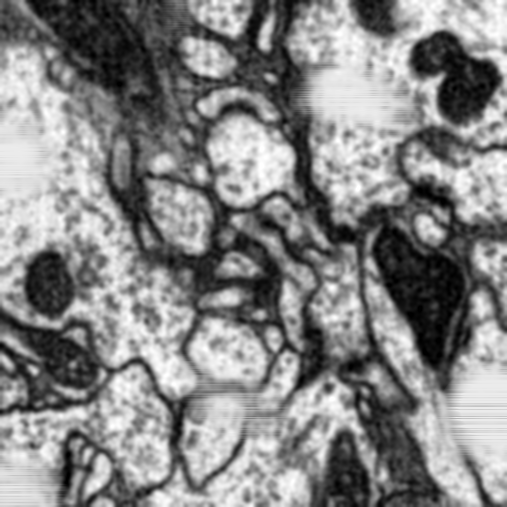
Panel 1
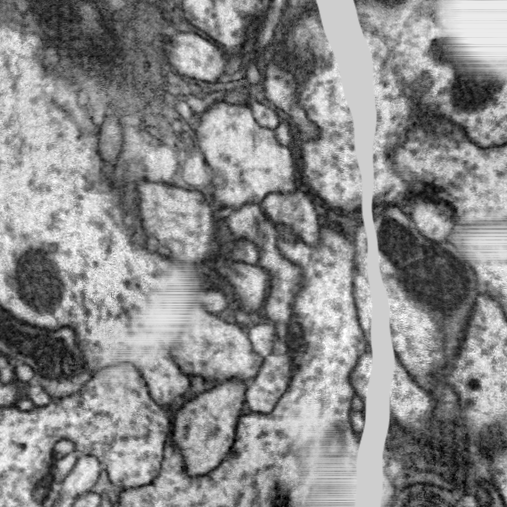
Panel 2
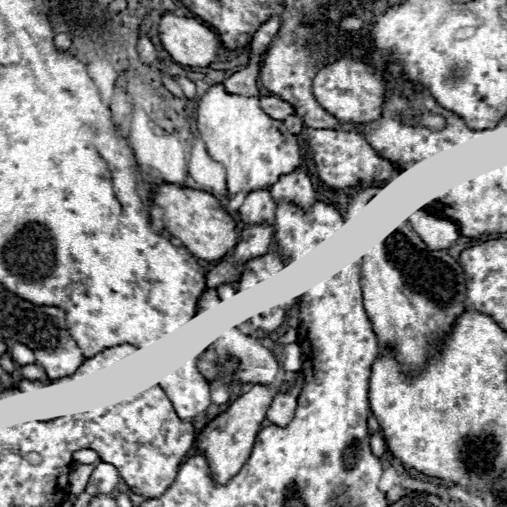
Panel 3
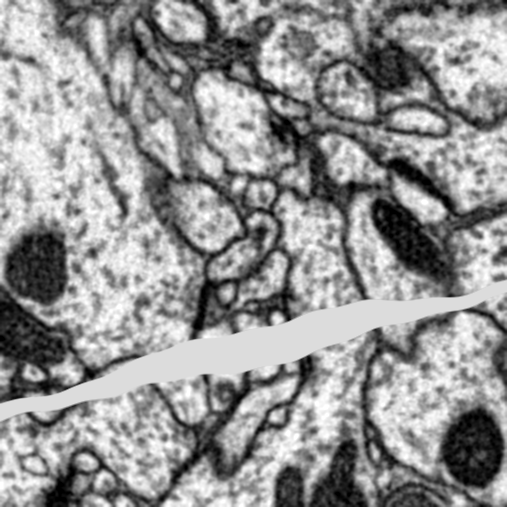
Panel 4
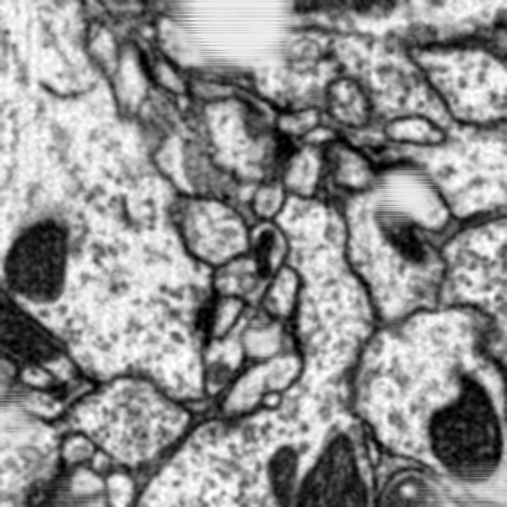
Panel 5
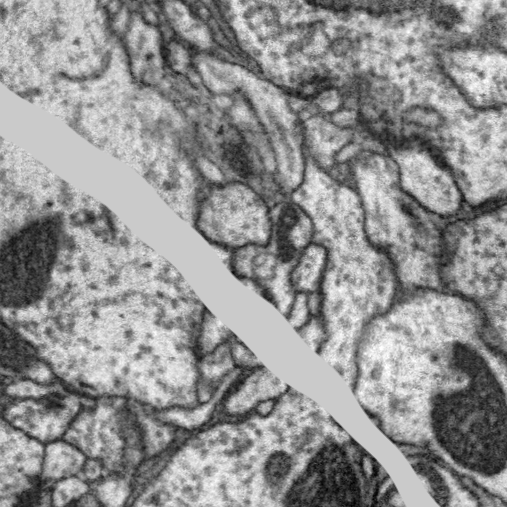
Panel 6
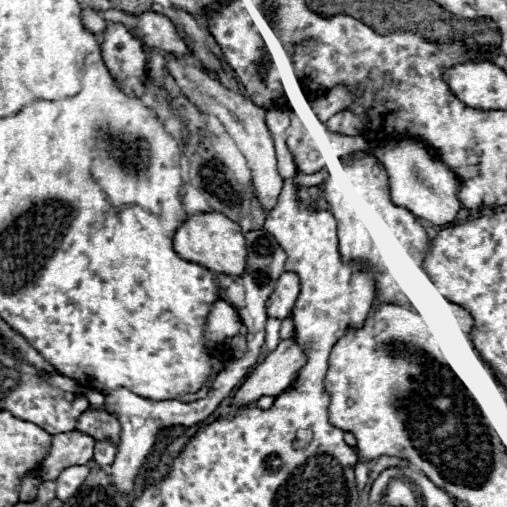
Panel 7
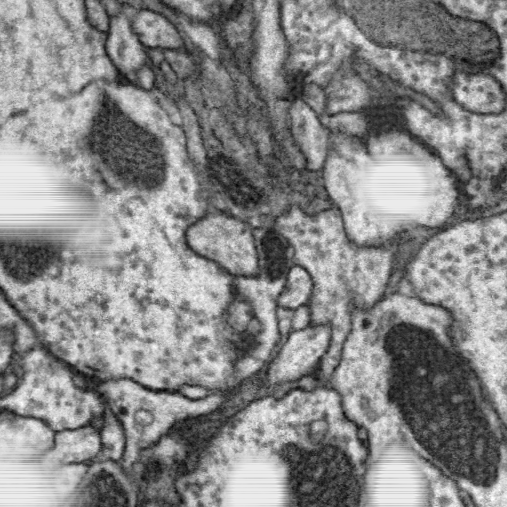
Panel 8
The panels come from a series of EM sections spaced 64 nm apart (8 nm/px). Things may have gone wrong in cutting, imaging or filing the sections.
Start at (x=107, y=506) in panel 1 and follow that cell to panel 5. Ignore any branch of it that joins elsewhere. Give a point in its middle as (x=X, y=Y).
(x=83, y=482)

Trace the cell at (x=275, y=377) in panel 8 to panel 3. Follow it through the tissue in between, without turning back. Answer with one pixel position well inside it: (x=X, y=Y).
(x=227, y=442)

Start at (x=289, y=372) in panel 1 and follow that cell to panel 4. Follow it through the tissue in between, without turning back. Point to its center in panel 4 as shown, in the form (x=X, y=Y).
(x=277, y=417)

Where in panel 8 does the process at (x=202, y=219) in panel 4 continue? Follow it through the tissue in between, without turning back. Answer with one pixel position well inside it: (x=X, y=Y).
(x=231, y=243)

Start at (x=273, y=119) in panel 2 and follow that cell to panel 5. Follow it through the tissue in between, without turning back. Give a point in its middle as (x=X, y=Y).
(x=289, y=123)

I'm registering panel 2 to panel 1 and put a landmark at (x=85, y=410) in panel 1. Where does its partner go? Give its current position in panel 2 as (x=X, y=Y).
(x=73, y=411)

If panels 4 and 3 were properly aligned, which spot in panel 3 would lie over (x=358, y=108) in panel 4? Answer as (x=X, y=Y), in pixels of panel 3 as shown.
(x=355, y=106)

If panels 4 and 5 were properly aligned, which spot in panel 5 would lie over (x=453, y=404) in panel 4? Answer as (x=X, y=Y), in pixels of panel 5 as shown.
(x=450, y=395)

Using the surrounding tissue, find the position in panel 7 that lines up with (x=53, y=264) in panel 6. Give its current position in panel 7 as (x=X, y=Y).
(x=55, y=257)

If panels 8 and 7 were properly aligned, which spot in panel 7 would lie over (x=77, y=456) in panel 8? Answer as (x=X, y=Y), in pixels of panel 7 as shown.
(x=74, y=458)

